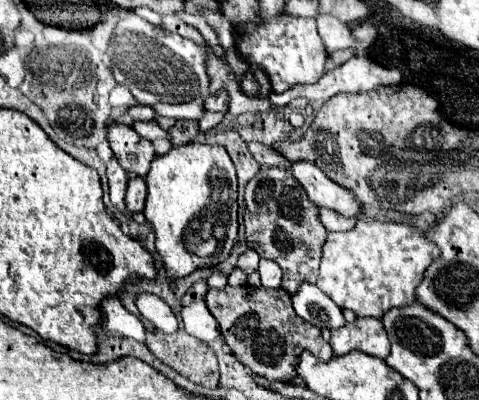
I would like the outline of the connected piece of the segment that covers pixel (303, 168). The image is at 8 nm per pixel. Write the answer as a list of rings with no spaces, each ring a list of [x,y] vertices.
[[[296,162],[292,164],[292,174],[304,186],[308,198],[316,206],[326,206],[342,216],[352,216],[352,218],[362,216],[362,206],[356,200],[356,196],[348,188],[342,188],[340,184],[332,182],[316,164]]]

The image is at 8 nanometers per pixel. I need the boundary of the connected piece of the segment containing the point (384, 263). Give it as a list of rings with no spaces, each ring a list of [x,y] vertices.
[[[358,220],[348,232],[328,232],[316,286],[320,286],[342,310],[352,310],[356,316],[382,318],[390,308],[416,302],[414,290],[428,264],[438,256],[438,246],[428,242],[416,228],[400,222]]]

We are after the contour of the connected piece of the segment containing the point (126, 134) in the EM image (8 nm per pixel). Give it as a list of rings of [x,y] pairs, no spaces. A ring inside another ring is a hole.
[[[112,122],[108,126],[108,142],[126,172],[136,172],[140,178],[148,174],[148,166],[156,156],[150,140],[140,138],[130,126]]]

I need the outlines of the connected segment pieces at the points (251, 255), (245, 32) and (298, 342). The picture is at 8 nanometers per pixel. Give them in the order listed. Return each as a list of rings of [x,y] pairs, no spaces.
[[[246,250],[240,258],[238,258],[238,268],[242,268],[246,274],[252,274],[256,268],[258,268],[258,256],[256,256],[256,252],[250,252],[250,250]]]
[[[276,14],[274,18],[256,16],[248,24],[234,26],[234,48],[242,60],[266,72],[272,90],[284,92],[294,84],[314,84],[325,72],[326,48],[316,32],[314,18],[294,18],[292,14]]]
[[[226,286],[222,290],[210,288],[206,294],[206,306],[216,318],[224,342],[230,346],[234,356],[248,366],[254,374],[268,380],[290,380],[294,364],[302,350],[310,350],[320,360],[332,358],[332,348],[324,342],[320,330],[296,316],[290,294],[284,288],[264,288],[264,286]]]

